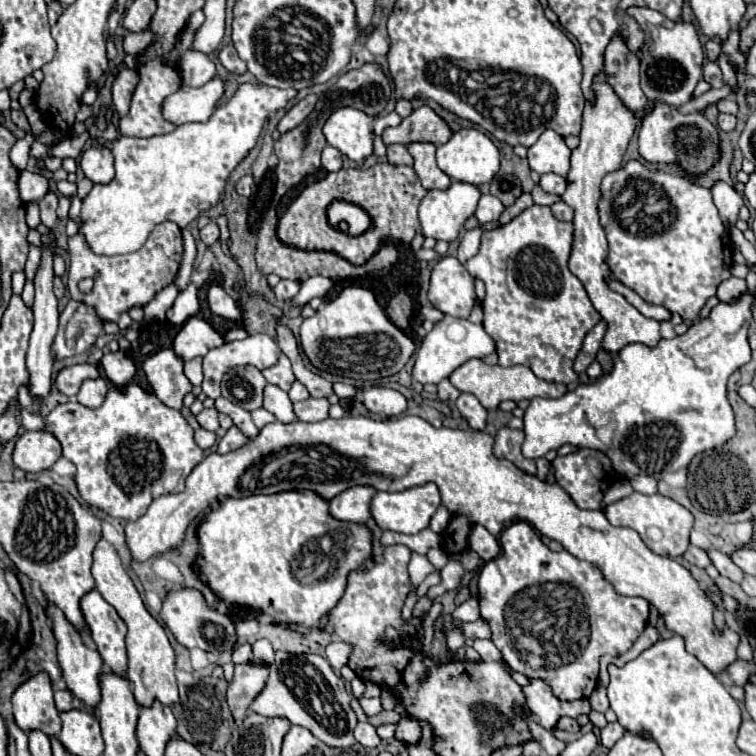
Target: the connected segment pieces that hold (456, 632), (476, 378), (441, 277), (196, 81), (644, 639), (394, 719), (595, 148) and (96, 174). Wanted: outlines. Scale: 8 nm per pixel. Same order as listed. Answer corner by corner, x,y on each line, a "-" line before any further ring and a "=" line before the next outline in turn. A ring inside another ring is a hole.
454,626
454,628
450,630
450,634
448,634
448,648
450,648
450,650
458,650
458,648
464,646
464,642
466,642
466,636
464,636
462,628
=
472,358
468,362
464,362
462,366
458,366
452,374
450,374
450,382
460,390
460,392
470,392
474,394
482,406
486,410
496,410
498,404
502,400
532,400
534,396
542,396
542,398
560,398
568,388
564,384
556,384
556,382
546,382
542,378
536,378
536,374
528,368
528,366
510,366
510,368
502,368
502,366
488,366
478,358
=
442,256
432,268
428,300
442,314
468,318
470,310
476,304
474,278
458,262
458,258
=
188,50
180,62
180,78
184,86
200,88
206,82
210,82
216,76
216,66
214,62
196,50
=
646,626
646,630
640,634
640,638
634,642
634,646
632,646
626,654
622,654
622,656
618,658
616,664
622,666
622,664
626,664
626,662
638,658
638,656
640,656
646,648
650,648
656,640
658,640
658,632
656,632
656,628
654,628
654,626
=
380,712
380,714
376,714
376,716
370,716
368,722
376,728
380,726
380,724
398,724
398,722
400,722
400,714
398,714
398,712
=
600,74
596,78
596,104
590,106
586,102
584,108
584,122
580,132
580,144
572,150
572,168
568,172
568,188
562,194
562,200
574,210
574,242
572,242
572,254
570,254
570,270
578,280
584,284
594,308
600,312
600,316
608,322
608,330
602,342
602,348
616,356
624,346
642,342
646,346
656,346
660,342
660,328
658,322
652,318
642,316
622,294
616,294
608,290
608,284
604,278
610,278
610,270
604,262
608,254
608,242
604,236
604,230
598,222
598,200
600,200
600,182
608,172
614,172
622,166
622,158
626,152
626,146
636,130
636,116
626,108
620,106
620,100
616,98
612,86
606,82
606,74
=
92,148
82,154
82,172
94,184
108,184
114,178
114,158
108,148

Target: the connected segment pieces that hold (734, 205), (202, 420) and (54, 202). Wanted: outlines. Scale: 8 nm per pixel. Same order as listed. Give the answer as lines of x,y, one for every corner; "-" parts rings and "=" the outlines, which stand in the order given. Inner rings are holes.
718,182
712,188
712,196
714,196
714,204
720,212
720,218
726,226
726,230
732,228
738,220
738,210
742,208
744,198
740,194
736,194
736,190
732,186
728,186
726,182
=
204,408
198,416
196,416
196,420
198,420
198,424
202,426
202,428
206,428
206,430
210,430
210,432
216,432
218,430
218,412
214,410
214,408
=
48,192
42,200
40,200
40,218
42,218
42,224
46,224
50,230
56,228
58,220
56,220
56,208
58,208
58,198

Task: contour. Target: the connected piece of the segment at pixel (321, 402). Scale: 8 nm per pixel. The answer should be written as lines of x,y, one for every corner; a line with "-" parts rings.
308,398
302,402
294,404
296,416
302,422
320,422
328,418
328,410
330,410
330,402
326,398

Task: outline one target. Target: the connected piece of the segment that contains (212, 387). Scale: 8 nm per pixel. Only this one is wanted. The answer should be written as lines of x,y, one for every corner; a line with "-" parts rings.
254,334
240,342
230,342
210,350
204,356
204,382
202,392
216,400
220,396
222,376
236,366
254,366
264,370
278,362
278,346
266,334

